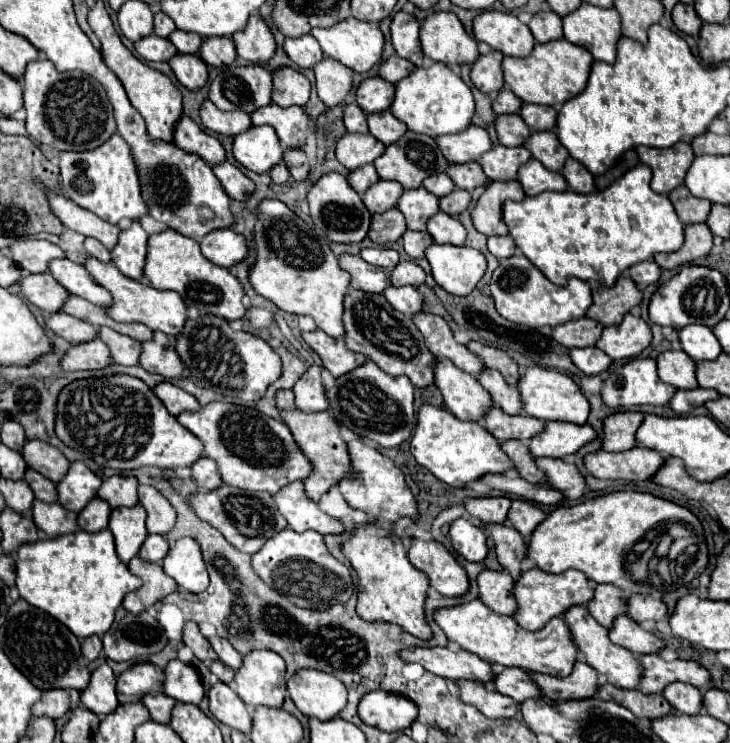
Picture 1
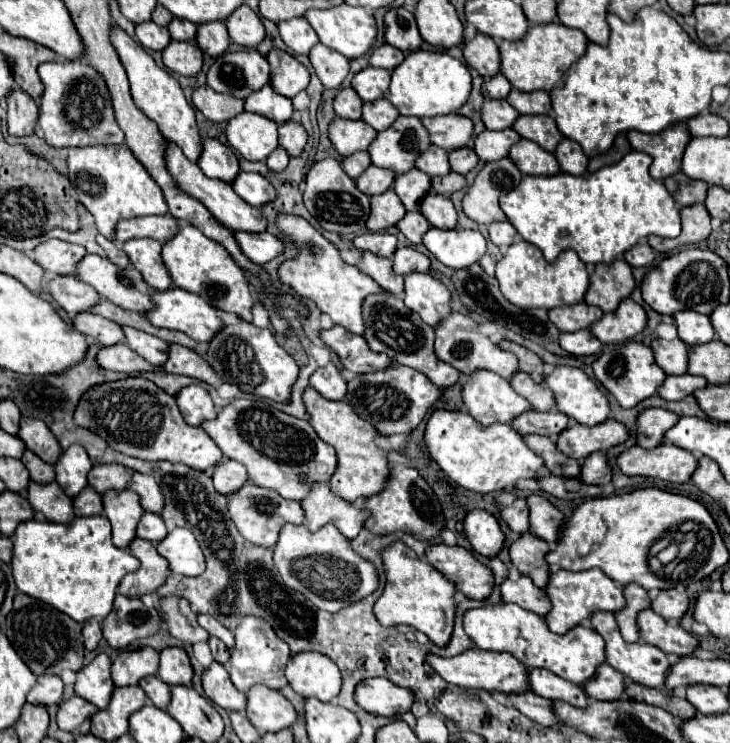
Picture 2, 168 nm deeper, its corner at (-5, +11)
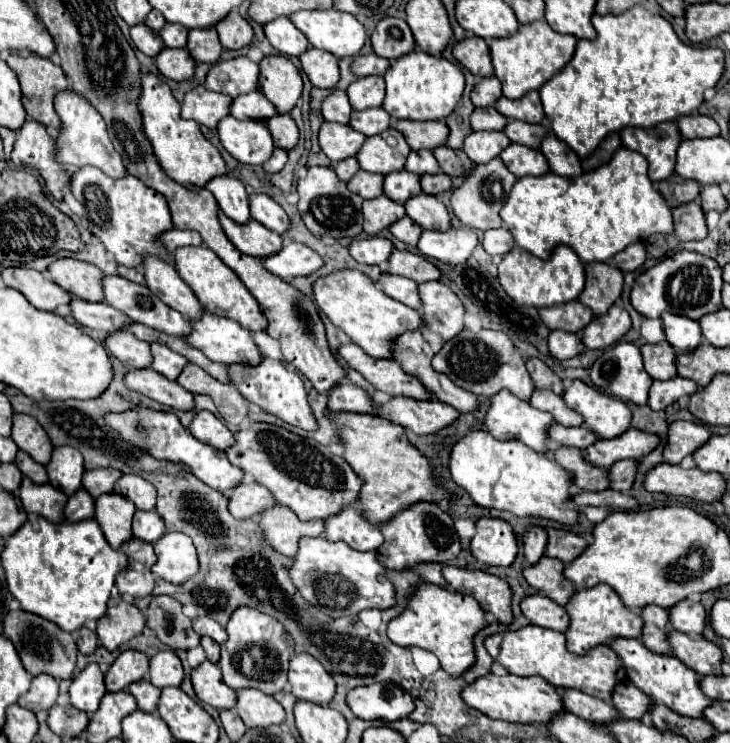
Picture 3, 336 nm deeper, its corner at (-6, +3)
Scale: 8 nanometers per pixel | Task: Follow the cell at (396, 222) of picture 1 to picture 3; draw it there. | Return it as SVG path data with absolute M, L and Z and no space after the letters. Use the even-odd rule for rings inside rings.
M386 195L364 201L362 213L364 213L364 231L368 235L378 235L382 229L390 227L392 221L398 221L400 217L406 215L404 207L394 203Z

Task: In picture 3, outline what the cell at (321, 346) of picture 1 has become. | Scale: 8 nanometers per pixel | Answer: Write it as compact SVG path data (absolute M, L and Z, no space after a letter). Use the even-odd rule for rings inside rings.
M342 345L338 355L348 363L350 369L362 373L366 381L370 381L376 389L388 393L390 397L412 397L416 401L428 401L432 395L422 385L416 375L406 373L396 361L392 359L374 359L366 355L358 345Z

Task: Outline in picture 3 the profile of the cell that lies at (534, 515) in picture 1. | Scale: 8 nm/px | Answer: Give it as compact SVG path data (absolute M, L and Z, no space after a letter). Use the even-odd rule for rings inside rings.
M548 529L548 547L546 547L546 557L554 557L564 561L566 565L572 563L580 551L588 547L588 541L574 535L572 531L564 529Z

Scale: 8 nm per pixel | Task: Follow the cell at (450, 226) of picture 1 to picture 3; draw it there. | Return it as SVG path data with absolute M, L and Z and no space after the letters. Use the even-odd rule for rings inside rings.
M418 193L416 197L410 197L408 203L404 203L406 215L416 221L422 229L436 229L446 231L450 227L450 215L446 205L436 195Z

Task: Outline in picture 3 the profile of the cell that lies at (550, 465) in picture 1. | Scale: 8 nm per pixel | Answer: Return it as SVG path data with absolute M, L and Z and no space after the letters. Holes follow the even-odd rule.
M624 459L624 461L614 463L610 469L610 481L612 481L610 489L628 493L630 487L634 485L636 471L638 471L638 461L634 461L634 459Z

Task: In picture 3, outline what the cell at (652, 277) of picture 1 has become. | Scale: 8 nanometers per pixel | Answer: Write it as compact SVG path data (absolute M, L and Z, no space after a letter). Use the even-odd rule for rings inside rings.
M642 243L628 245L628 249L624 249L624 253L616 253L616 257L612 257L612 259L620 271L636 271L646 261L646 249Z

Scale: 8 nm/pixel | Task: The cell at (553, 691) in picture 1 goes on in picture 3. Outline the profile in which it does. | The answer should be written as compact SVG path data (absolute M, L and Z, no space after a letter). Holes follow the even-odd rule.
M624 681L620 685L616 685L614 695L612 695L612 703L616 709L620 709L620 713L626 719L642 719L648 713L648 705L652 705L654 701L640 691L636 685L632 685L630 681Z

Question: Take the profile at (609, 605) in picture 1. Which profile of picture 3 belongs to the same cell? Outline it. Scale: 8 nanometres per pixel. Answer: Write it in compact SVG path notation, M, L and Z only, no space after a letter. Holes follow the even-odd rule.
M648 605L642 609L644 619L644 631L642 631L642 643L656 653L670 653L668 645L668 631L670 631L670 617L668 611Z

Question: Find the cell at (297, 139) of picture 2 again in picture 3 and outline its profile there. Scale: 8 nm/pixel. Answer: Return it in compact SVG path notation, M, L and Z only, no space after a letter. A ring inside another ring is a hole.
M276 115L276 117L270 117L266 121L270 133L272 133L272 139L274 139L274 145L280 147L280 149L292 149L298 141L298 127L294 123L294 119L290 115Z

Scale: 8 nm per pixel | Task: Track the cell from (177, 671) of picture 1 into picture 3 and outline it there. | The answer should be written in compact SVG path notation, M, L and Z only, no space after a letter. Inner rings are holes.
M158 651L150 659L150 671L148 679L152 685L164 689L164 687L178 687L184 679L184 669L174 651Z

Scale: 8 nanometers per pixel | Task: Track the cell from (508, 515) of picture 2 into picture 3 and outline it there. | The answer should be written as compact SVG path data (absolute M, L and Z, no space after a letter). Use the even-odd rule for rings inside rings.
M534 527L526 533L524 537L524 557L528 559L530 565L536 565L536 561L540 561L540 557L546 551L546 543L548 543L548 533L540 527Z

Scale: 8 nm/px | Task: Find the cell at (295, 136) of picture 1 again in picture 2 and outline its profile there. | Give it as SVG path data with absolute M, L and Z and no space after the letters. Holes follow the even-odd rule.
M265 85L263 89L251 93L251 97L245 99L245 111L269 117L269 119L277 121L279 125L293 119L293 107L291 105L293 105L291 99L275 93L271 89L271 85Z

